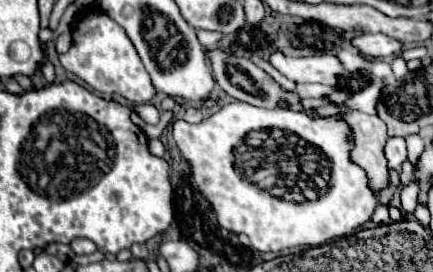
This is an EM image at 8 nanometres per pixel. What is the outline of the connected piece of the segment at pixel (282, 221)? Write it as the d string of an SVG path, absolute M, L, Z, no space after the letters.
M233 101L197 125L183 119L173 121L173 139L191 165L193 183L209 199L223 229L245 233L251 240L251 248L256 251L279 253L295 249L296 253L339 237L349 237L371 219L377 207L377 195L367 187L365 171L349 159L353 143L347 123L337 119L337 115L343 113L341 107L319 107L317 111L321 119L311 119L307 113L295 113L289 109L269 111L257 107L257 111L253 111L259 113L257 129L255 123L247 129L249 107L253 105Z

